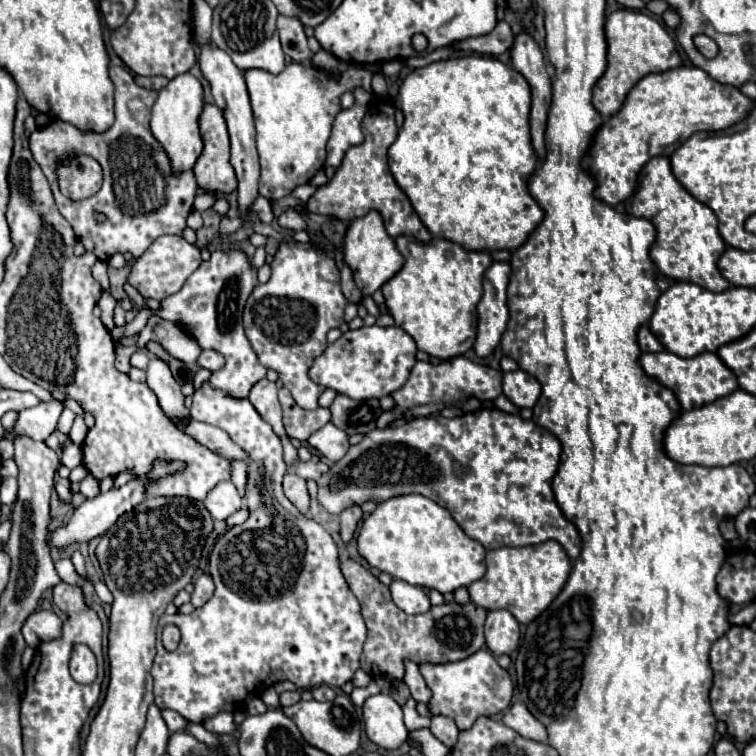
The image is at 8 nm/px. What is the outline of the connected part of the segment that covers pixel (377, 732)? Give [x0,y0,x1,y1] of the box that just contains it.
[362,693,408,749]

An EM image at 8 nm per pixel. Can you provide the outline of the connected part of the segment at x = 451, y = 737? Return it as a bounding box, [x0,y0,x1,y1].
[434,717,458,747]

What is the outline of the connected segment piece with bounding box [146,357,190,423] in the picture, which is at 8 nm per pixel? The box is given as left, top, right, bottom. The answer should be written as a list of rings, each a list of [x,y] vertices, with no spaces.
[[[152,357],[146,373],[148,373],[146,383],[156,393],[158,405],[164,411],[164,415],[170,419],[188,423],[190,411],[184,407],[184,395],[180,391],[178,381],[172,377],[168,365],[164,361],[160,361],[158,357]]]

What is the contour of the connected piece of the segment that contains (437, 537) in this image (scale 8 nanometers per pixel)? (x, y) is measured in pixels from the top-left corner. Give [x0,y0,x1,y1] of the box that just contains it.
[358,495,486,593]

